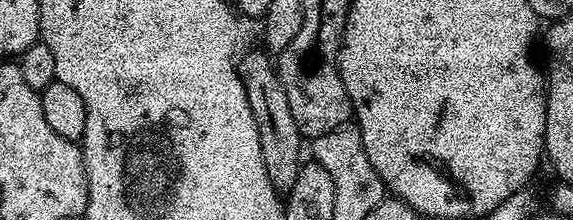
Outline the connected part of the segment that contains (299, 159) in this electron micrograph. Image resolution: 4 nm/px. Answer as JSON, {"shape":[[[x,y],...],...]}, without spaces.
{"shape":[[[265,50],[250,51],[237,60],[238,76],[242,79],[244,93],[248,93],[248,105],[256,121],[256,133],[260,137],[260,153],[267,167],[268,177],[279,193],[289,193],[298,176],[298,168],[304,162],[302,143],[304,137],[292,117],[292,105],[288,105],[288,93],[278,76],[275,60]]]}

